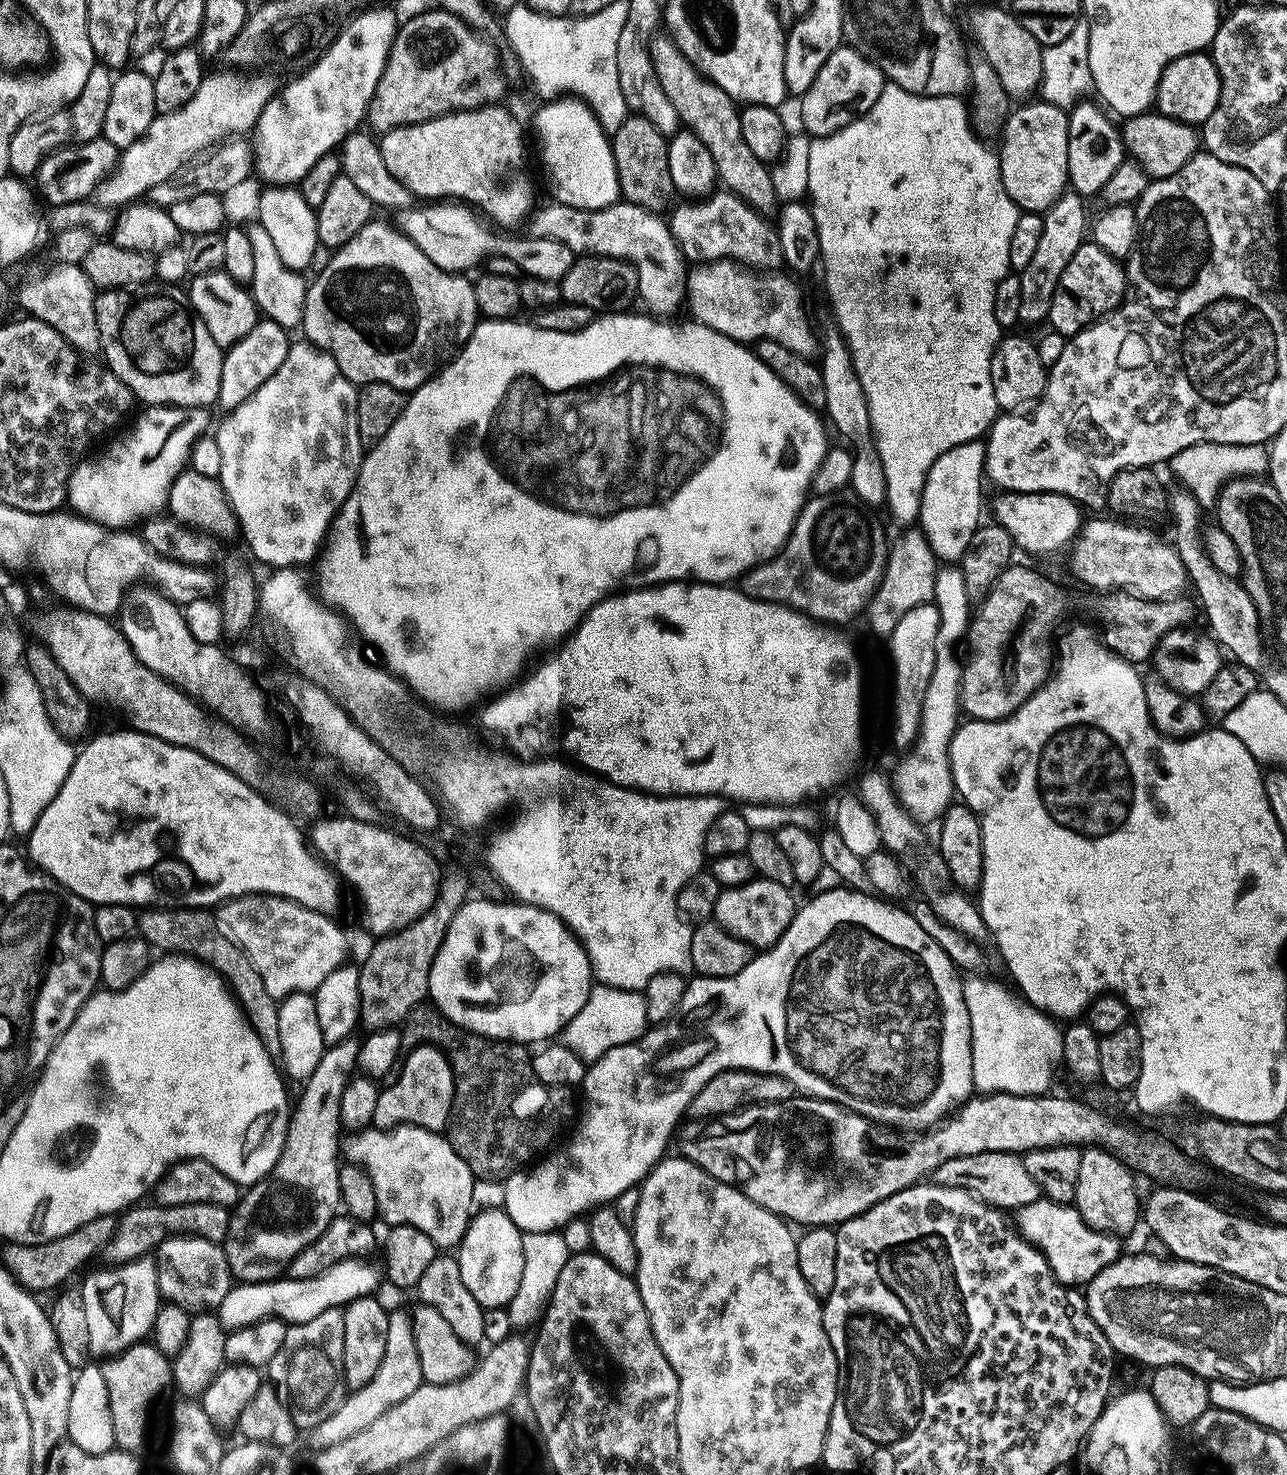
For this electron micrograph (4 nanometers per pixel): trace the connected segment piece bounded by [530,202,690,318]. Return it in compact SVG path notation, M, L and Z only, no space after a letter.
M617 202L608 208L589 212L565 204L553 203L551 207L542 209L540 213L537 211L531 217L531 231L535 235L553 236L558 242L566 242L568 252L572 254L609 256L635 266L640 279L639 299L644 299L649 308L645 309L657 317L668 318L671 312L679 310L680 303L685 303L690 268L680 245L672 237L671 227L665 221L663 224L657 213L627 202Z

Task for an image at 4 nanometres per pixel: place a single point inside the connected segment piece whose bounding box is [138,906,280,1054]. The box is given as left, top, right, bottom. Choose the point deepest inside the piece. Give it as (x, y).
(190, 931)

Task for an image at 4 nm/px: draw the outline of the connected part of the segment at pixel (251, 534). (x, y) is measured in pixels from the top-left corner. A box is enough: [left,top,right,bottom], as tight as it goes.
[214,342,366,568]

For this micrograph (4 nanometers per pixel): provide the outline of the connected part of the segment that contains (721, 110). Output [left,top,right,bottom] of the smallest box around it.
[651,34,778,217]

